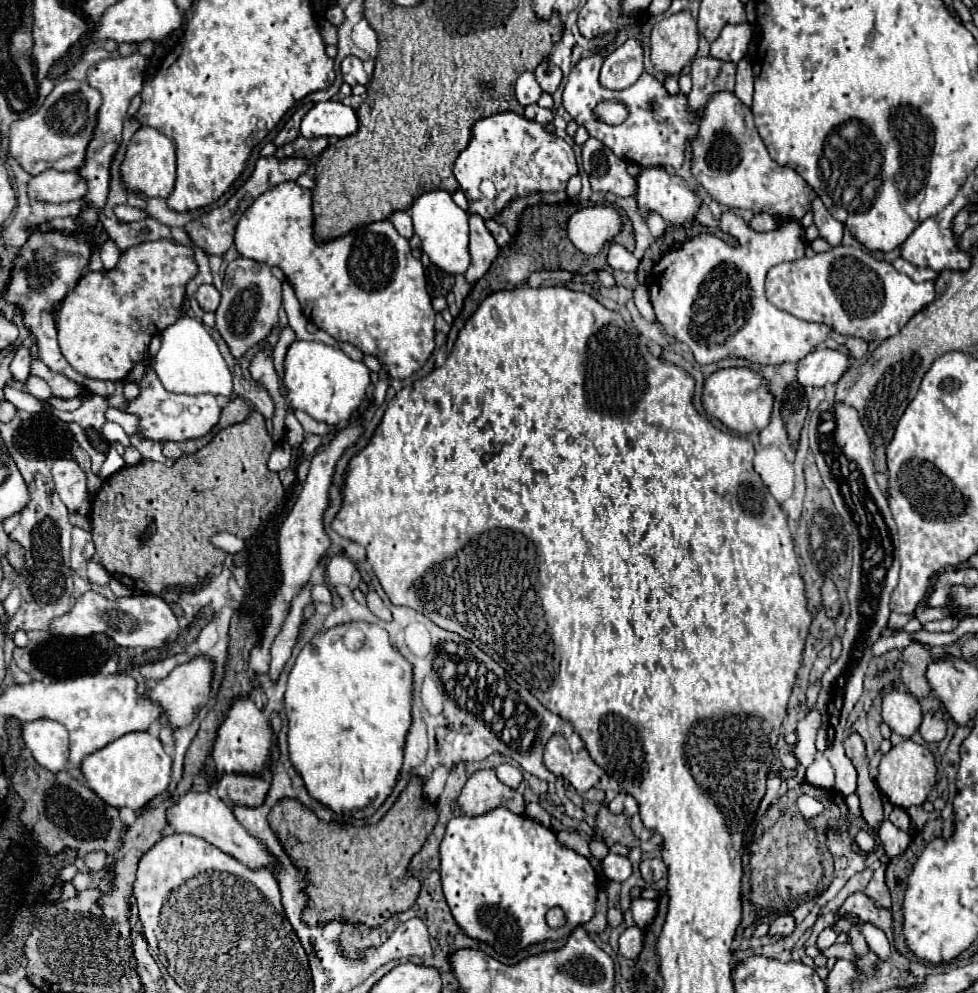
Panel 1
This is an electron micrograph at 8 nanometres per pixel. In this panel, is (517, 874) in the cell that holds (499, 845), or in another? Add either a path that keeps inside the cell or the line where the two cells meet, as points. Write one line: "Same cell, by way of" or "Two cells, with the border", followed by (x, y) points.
Same cell, by way of (505, 860)

